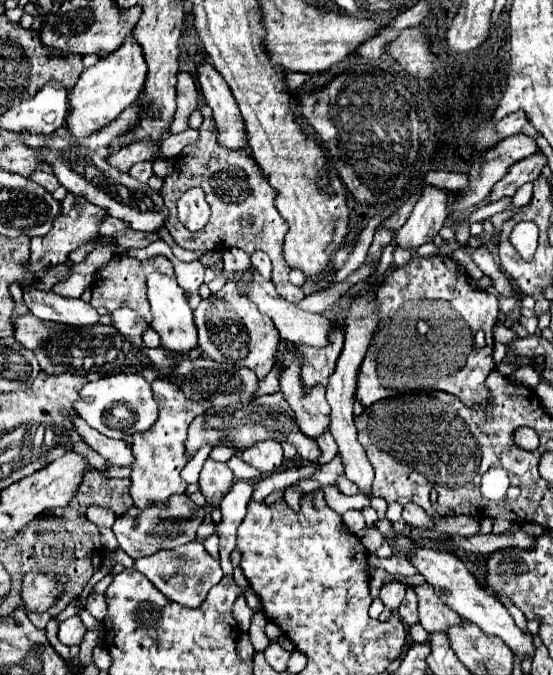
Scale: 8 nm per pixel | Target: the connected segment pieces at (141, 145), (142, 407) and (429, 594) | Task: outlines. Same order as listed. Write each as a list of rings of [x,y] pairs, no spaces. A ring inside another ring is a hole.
[[[141,140],[141,142],[131,142],[127,146],[123,146],[119,152],[113,152],[111,156],[107,156],[107,164],[111,168],[117,168],[119,172],[129,172],[133,164],[137,162],[149,162],[155,160],[159,152],[159,144],[151,142],[151,140]]]
[[[117,374],[111,378],[101,378],[97,382],[89,382],[81,388],[81,396],[87,398],[91,396],[93,402],[85,404],[83,400],[77,402],[77,412],[79,416],[91,426],[97,428],[101,434],[109,438],[129,438],[135,432],[145,432],[149,430],[155,420],[157,420],[157,404],[151,394],[151,386],[143,376],[137,374]],[[117,404],[127,404],[127,406],[115,406]]]
[[[429,584],[415,586],[415,592],[419,596],[419,624],[429,634],[447,632],[449,628],[461,624],[461,616],[457,612],[451,612],[451,608],[435,600],[435,592]]]

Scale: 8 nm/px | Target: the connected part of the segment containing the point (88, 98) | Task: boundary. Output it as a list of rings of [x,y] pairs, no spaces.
[[[129,36],[119,46],[119,50],[107,54],[95,66],[85,68],[77,84],[73,86],[73,92],[69,94],[71,112],[67,116],[67,128],[71,130],[71,134],[75,138],[83,138],[115,120],[129,104],[133,104],[143,94],[145,78],[147,62],[143,56],[143,48],[139,48],[139,42]]]

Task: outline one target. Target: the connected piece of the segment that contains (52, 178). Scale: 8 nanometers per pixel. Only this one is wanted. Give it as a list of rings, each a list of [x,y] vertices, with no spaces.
[[[49,164],[39,166],[39,168],[33,172],[31,180],[35,180],[37,184],[41,184],[43,188],[47,188],[47,192],[55,192],[55,190],[61,186],[59,180],[57,180],[57,176],[53,174],[53,166],[49,166]]]

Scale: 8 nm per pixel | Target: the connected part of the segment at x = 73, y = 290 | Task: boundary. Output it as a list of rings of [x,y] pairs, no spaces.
[[[71,275],[67,282],[60,282],[51,291],[65,298],[80,298],[87,287],[84,275]]]

